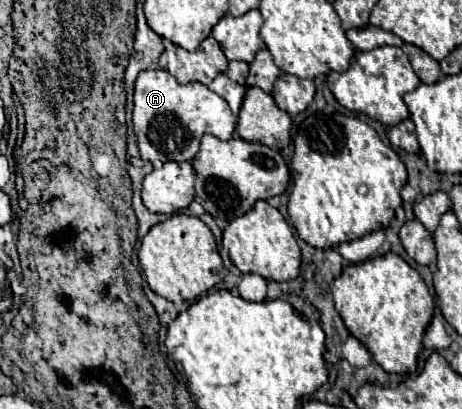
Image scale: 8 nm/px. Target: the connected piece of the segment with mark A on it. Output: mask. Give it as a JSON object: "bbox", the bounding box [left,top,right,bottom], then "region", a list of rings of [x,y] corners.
{"bbox":[133,69,237,165],"region":[[[147,69],[141,71],[135,81],[135,107],[133,107],[133,131],[137,135],[141,159],[151,161],[153,165],[161,165],[167,161],[191,161],[199,151],[199,141],[205,133],[211,133],[219,139],[231,139],[237,125],[237,115],[229,109],[227,101],[213,93],[209,87],[201,83],[181,85],[177,79],[165,69]]]}

